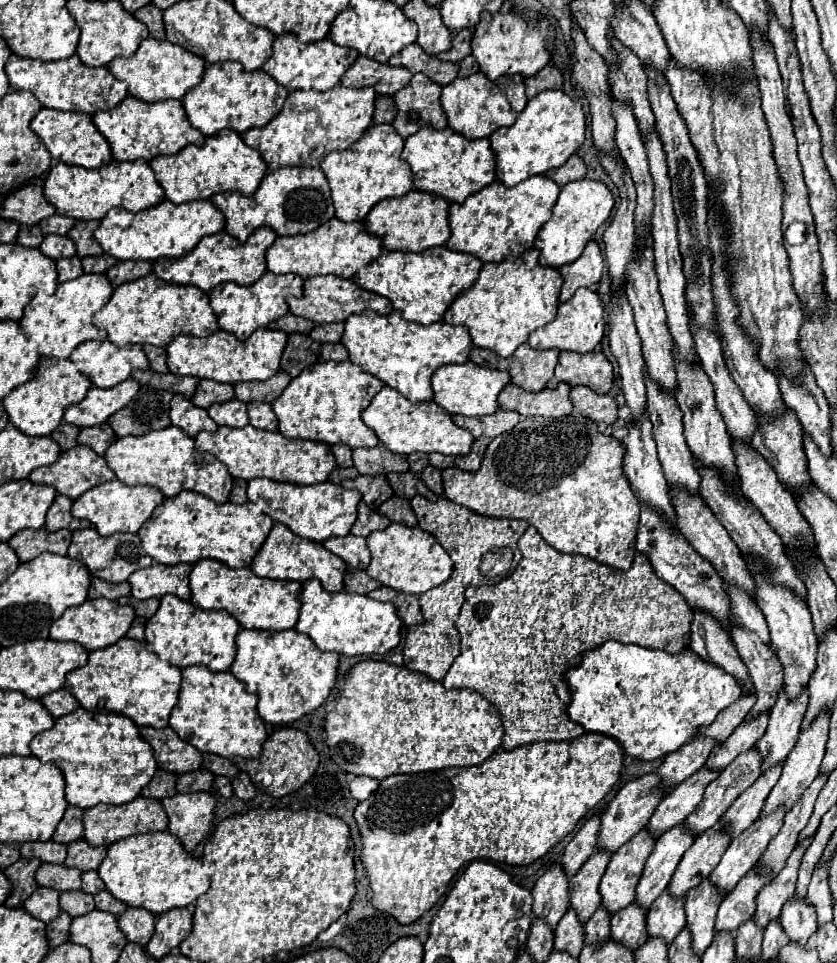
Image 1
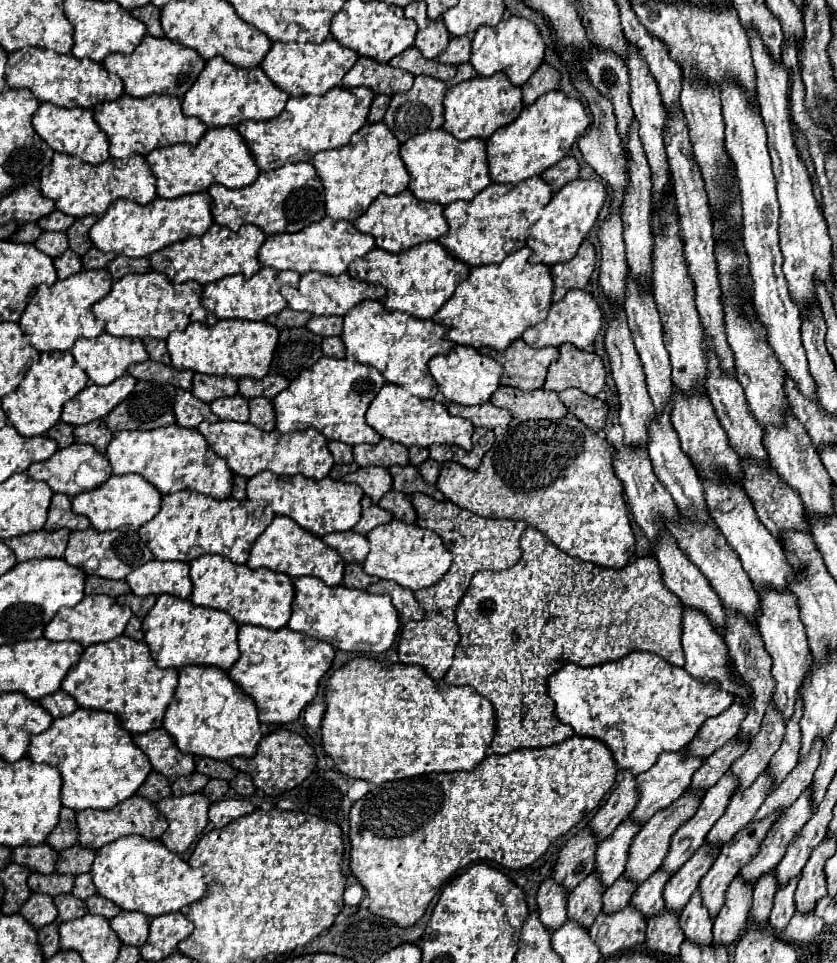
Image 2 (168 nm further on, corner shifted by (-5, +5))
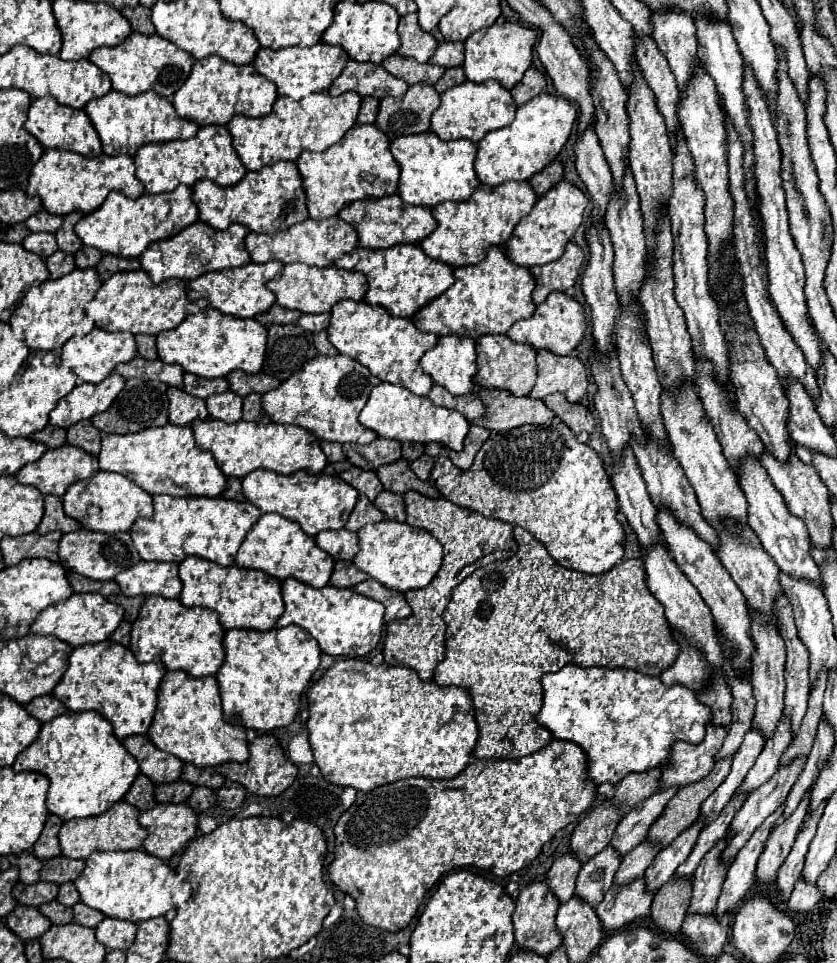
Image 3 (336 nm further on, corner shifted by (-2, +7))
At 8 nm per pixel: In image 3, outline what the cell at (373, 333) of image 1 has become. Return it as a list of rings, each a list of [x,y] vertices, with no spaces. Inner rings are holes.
[[[341,300],[331,310],[327,336],[341,354],[361,362],[379,380],[399,384],[417,396],[429,394],[433,380],[419,368],[419,358],[425,352],[425,342],[437,342],[437,336],[417,330],[409,318],[393,318],[381,306]]]

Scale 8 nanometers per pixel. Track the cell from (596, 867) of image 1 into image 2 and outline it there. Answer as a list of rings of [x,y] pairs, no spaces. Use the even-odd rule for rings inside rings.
[[[624,820],[612,832],[612,836],[608,836],[606,840],[602,840],[598,844],[594,874],[598,876],[598,880],[604,888],[610,888],[622,876],[626,858],[628,858],[628,846],[630,846],[632,838],[638,834],[638,830],[640,830],[638,824]]]

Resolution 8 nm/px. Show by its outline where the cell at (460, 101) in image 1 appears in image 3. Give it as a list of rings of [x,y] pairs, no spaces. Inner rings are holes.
[[[487,80],[481,84],[463,82],[441,94],[441,106],[431,116],[431,132],[447,142],[459,138],[479,142],[487,132],[509,126],[515,120],[515,110],[517,104],[511,98],[511,92],[505,90],[497,80]]]

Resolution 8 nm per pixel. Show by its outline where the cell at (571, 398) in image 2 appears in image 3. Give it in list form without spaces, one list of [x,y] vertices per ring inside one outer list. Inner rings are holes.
[[[549,394],[543,398],[543,402],[545,406],[549,406],[549,410],[555,412],[557,418],[561,418],[561,422],[565,422],[565,426],[573,430],[573,434],[579,434],[579,432],[591,434],[595,430],[595,420],[583,404],[571,404],[561,394]]]

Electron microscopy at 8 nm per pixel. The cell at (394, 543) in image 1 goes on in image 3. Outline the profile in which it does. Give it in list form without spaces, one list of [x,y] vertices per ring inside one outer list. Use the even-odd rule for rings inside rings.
[[[381,520],[377,524],[363,526],[357,536],[359,554],[353,558],[353,564],[389,590],[407,592],[415,588],[425,588],[441,568],[443,548],[439,540],[423,528],[413,528],[395,520]]]

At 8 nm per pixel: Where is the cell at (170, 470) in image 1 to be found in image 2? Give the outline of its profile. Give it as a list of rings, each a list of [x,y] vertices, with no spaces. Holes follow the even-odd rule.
[[[176,424],[146,432],[122,430],[108,444],[106,456],[114,474],[140,474],[162,494],[196,490],[212,498],[228,498],[232,492],[232,470],[226,466],[224,458],[208,448],[208,442],[198,430],[180,428]]]

